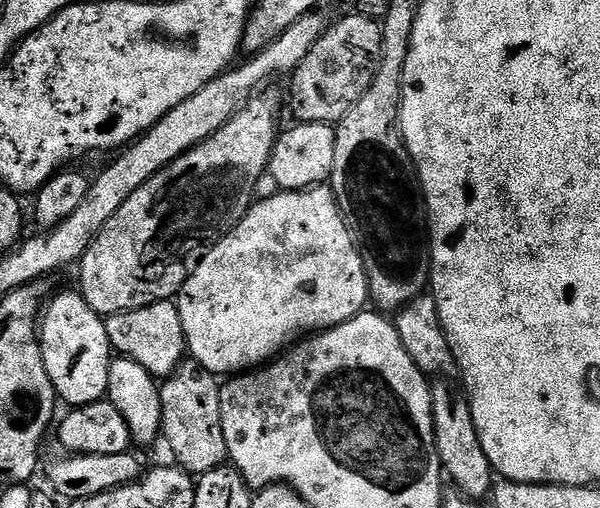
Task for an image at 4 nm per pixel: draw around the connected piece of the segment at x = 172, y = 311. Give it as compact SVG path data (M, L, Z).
M162 300L138 310L127 310L124 314L111 314L105 318L109 344L122 358L143 364L147 372L158 380L170 378L187 354L183 324L172 301Z

